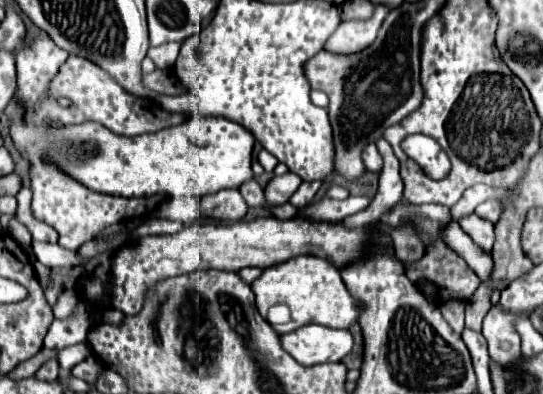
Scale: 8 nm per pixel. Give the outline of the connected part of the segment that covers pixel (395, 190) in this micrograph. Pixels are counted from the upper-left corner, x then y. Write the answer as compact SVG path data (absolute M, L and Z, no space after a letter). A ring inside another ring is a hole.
M384 137L376 141L376 147L384 159L384 167L382 167L380 183L378 183L378 193L376 193L374 201L370 203L370 207L366 207L364 211L358 211L356 215L350 215L344 219L344 223L348 227L362 227L370 221L372 223L378 221L388 209L392 209L392 205L396 201L402 199L404 183L400 179L400 163L398 163L392 147L388 145L388 141Z

